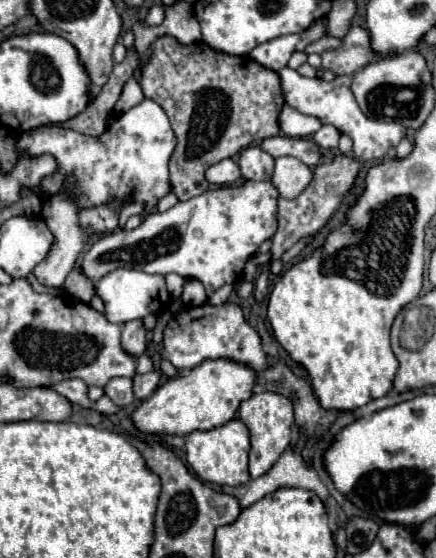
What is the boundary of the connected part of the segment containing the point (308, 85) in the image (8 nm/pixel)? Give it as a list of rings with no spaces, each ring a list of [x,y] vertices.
[[[287,66],[281,68],[279,76],[281,76],[285,102],[305,114],[317,116],[321,120],[321,124],[331,124],[341,134],[347,134],[353,140],[353,154],[361,160],[383,158],[387,154],[387,150],[391,146],[397,146],[401,142],[401,138],[405,138],[405,134],[407,134],[407,128],[401,124],[393,124],[393,122],[385,124],[385,122],[369,120],[361,112],[357,102],[353,100],[353,94],[349,92],[349,76],[337,76],[335,80],[325,82],[321,78],[305,78],[297,70],[291,70]]]

